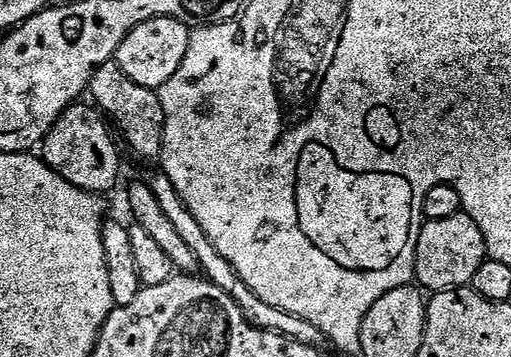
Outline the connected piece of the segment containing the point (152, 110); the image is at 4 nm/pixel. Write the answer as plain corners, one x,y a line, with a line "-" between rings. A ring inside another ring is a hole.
114,61
94,73
90,88
91,102
110,120
117,132
124,134
133,153
140,159
159,160
164,153
164,110
159,94
151,87
130,81
-
120,130
120,131
119,131

